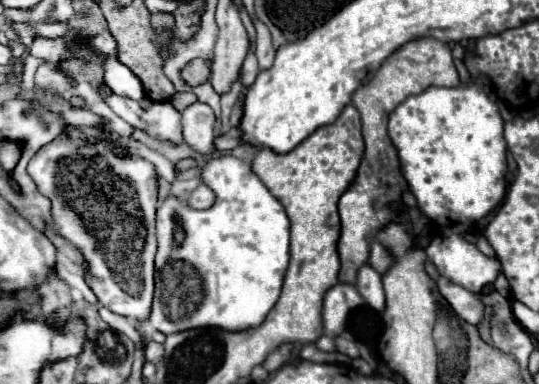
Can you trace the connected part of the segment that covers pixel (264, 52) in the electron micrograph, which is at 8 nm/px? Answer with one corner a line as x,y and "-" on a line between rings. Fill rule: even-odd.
254,22
256,26
256,32
258,32
258,38
256,38
256,58
258,58
258,64
260,64
260,70
268,70
274,62
274,54
276,50
272,48
272,38
270,38
270,32
264,24
260,22

